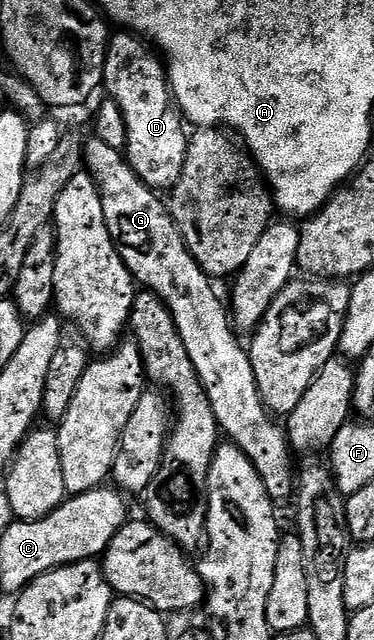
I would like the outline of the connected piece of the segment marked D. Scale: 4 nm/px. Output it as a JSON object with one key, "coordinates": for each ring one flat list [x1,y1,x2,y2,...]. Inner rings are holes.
{"coordinates":[[126,29,116,32,107,44,101,87,104,92,107,90,106,94,114,103,119,104,125,117,127,162,145,185,163,193,174,189,181,178,181,169,185,169,189,127,167,82,167,69,160,52,146,39]]}

